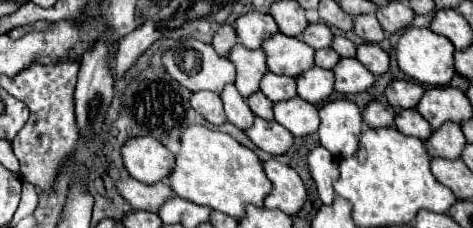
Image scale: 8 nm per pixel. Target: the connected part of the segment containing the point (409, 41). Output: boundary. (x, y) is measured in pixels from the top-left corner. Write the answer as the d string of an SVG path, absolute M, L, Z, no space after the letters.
M406 28L396 46L396 60L404 74L424 86L448 86L456 74L454 70L454 46L448 38L440 38L430 28Z

